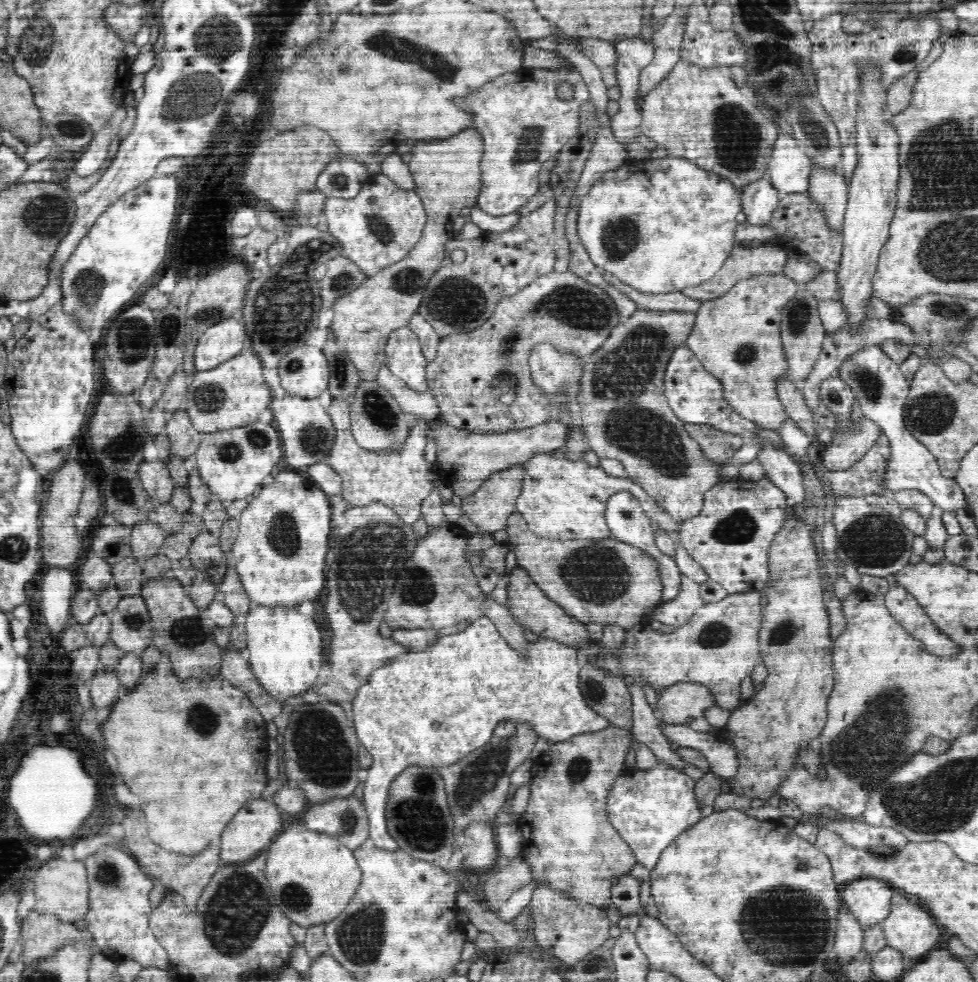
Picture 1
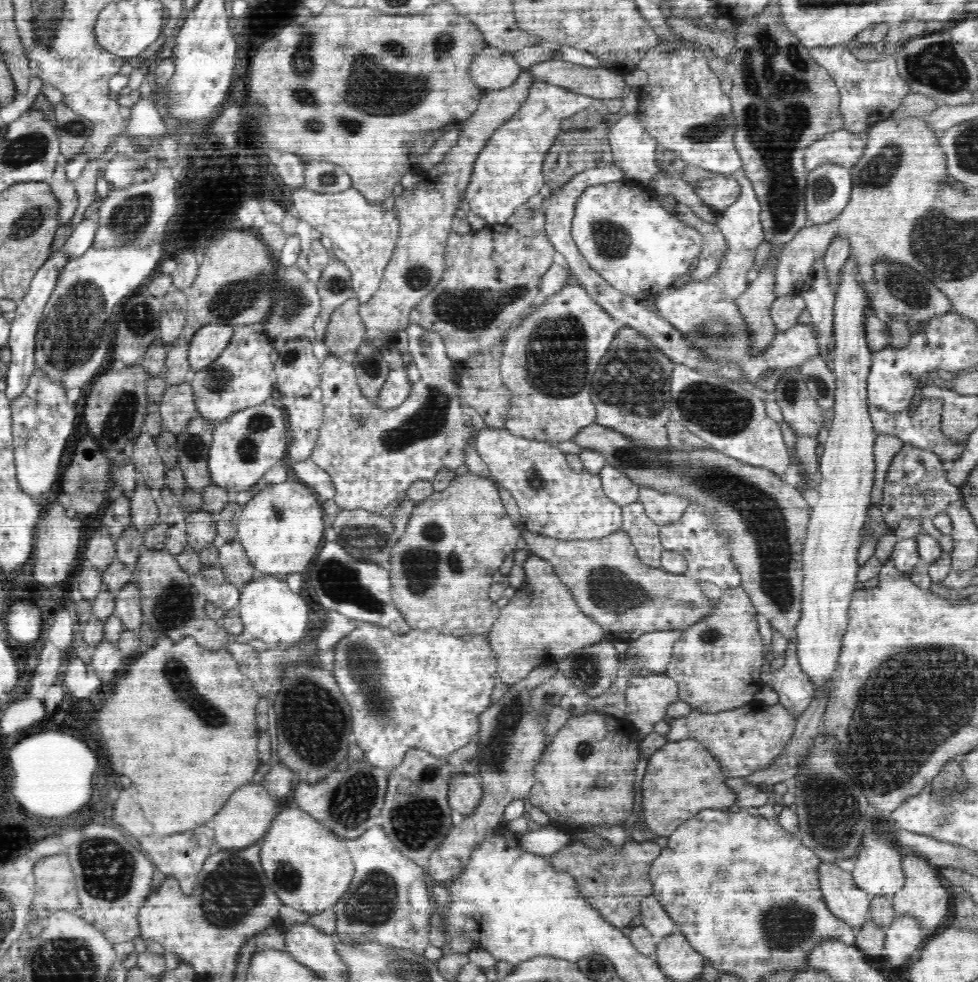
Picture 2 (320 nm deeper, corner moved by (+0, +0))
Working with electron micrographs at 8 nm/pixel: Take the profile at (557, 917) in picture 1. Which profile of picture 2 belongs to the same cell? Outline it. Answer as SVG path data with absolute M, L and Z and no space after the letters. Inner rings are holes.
M572 837L570 844L549 857L549 864L553 870L571 876L582 897L588 899L589 906L600 914L604 922L622 928L640 917L641 900L653 894L649 868L662 849L663 841L637 843L626 840L622 848L616 848L609 842L602 850L595 850Z

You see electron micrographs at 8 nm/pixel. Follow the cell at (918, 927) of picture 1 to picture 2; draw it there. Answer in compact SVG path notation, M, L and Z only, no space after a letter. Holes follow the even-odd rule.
M906 852L903 857L902 870L904 870L904 886L892 896L893 910L895 916L909 916L917 922L917 926L923 930L940 929L943 925L950 922L951 896L948 896L947 889L940 883L940 875L936 874L936 867L918 853ZM946 920L946 922L944 922Z

